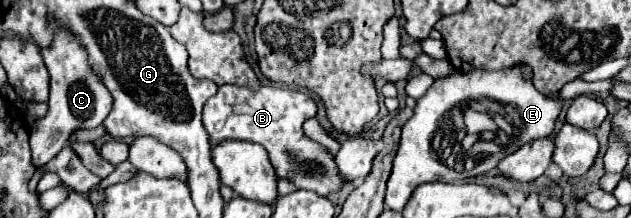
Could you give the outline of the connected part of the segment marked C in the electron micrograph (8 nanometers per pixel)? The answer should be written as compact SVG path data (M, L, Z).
M59 25L57 31L53 31L53 43L41 49L41 57L51 75L51 95L47 103L49 105L47 115L43 119L37 119L29 131L33 165L37 169L43 167L51 157L55 157L61 151L61 145L65 145L65 137L69 135L69 131L77 127L81 129L99 127L113 107L113 97L109 89L103 85L101 77L89 65L87 47L77 39L73 31Z

